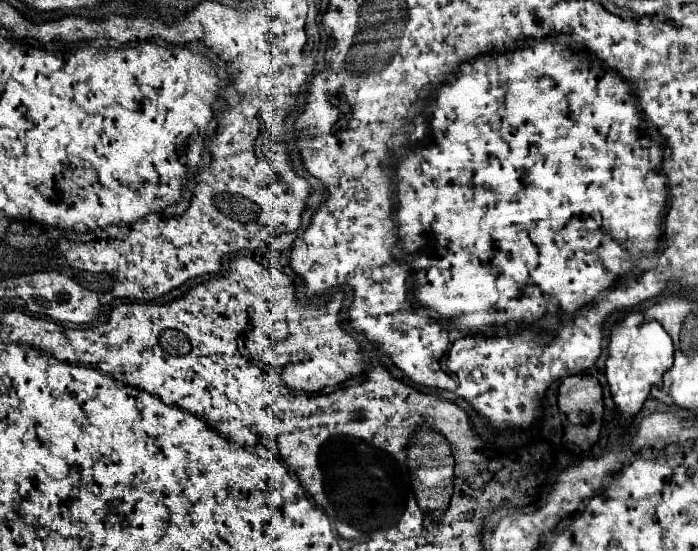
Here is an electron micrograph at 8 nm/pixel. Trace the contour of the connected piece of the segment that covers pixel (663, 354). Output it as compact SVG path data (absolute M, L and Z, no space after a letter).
M633 312L623 322L615 324L609 342L609 356L607 356L607 382L611 388L611 396L615 406L619 408L621 424L627 426L633 416L641 410L649 390L655 382L661 382L663 372L671 368L673 362L673 342L669 334L663 330L659 322L645 322L643 314Z

